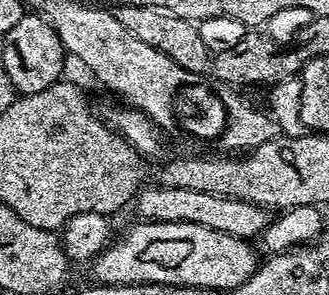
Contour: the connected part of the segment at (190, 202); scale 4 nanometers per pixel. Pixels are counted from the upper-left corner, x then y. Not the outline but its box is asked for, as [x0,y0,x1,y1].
[135,186,271,241]

